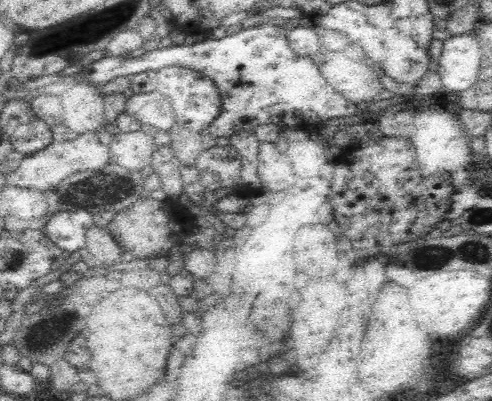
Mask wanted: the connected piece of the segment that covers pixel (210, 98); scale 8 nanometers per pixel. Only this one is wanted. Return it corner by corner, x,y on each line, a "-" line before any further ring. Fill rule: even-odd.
163,66
159,70
147,70
130,74
129,93
161,93
169,99
176,116
176,130
185,136
199,136
206,133
208,127
221,112
221,95
217,85
202,72
180,66

